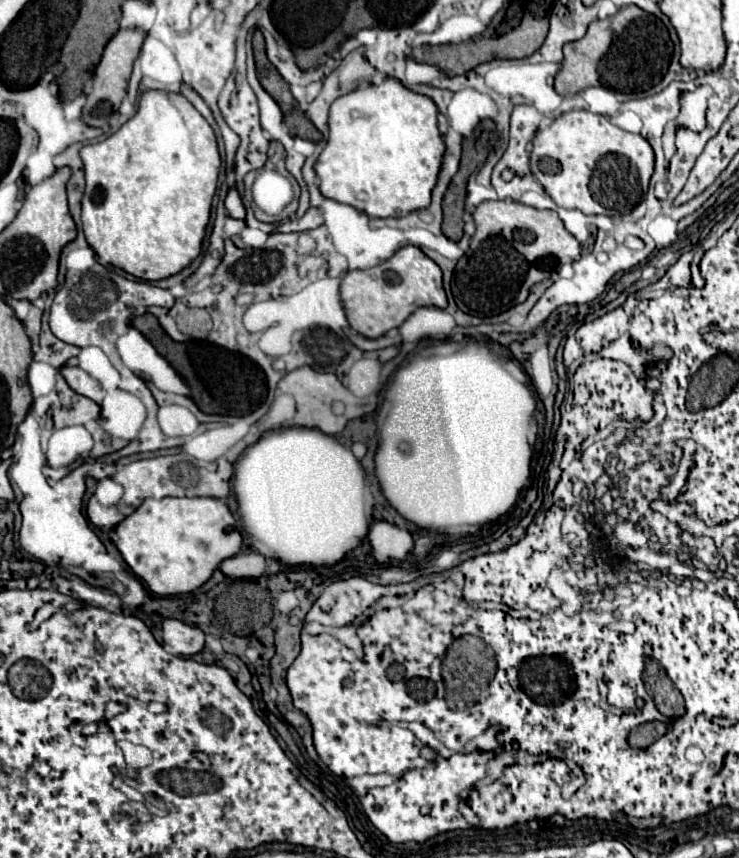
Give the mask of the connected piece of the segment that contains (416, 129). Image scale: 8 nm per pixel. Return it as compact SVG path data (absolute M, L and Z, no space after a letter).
M387 78L379 86L369 84L333 102L329 110L329 140L315 162L315 174L319 178L319 190L325 198L349 204L371 218L407 216L413 210L429 206L443 152L445 144L437 128L435 102L407 90L397 80Z

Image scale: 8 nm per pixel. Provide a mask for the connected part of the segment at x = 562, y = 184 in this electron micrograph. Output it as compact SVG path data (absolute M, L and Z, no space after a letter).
M571 110L553 120L553 124L545 130L539 130L533 138L531 150L531 172L543 184L553 202L561 208L577 208L583 214L605 214L605 216L623 216L629 214L645 196L649 178L653 174L655 154L649 142L639 136L621 130L611 124L609 118L587 112L587 110Z

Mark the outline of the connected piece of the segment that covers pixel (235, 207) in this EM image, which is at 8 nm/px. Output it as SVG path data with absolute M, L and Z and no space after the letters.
M235 188L229 190L227 198L225 198L225 208L229 212L231 218L237 218L237 220L243 220L245 218L245 208L243 208L243 202L241 202L241 196Z

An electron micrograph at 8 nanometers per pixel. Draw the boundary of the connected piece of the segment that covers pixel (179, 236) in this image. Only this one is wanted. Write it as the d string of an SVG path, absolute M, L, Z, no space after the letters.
M145 90L139 98L137 114L103 142L83 146L81 160L85 168L83 232L103 264L113 264L139 280L163 280L199 256L211 200L217 190L221 158L213 128L185 96Z

